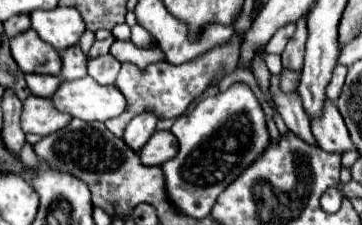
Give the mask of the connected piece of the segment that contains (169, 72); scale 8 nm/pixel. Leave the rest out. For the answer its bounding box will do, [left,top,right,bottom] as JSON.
[106,33,242,137]

